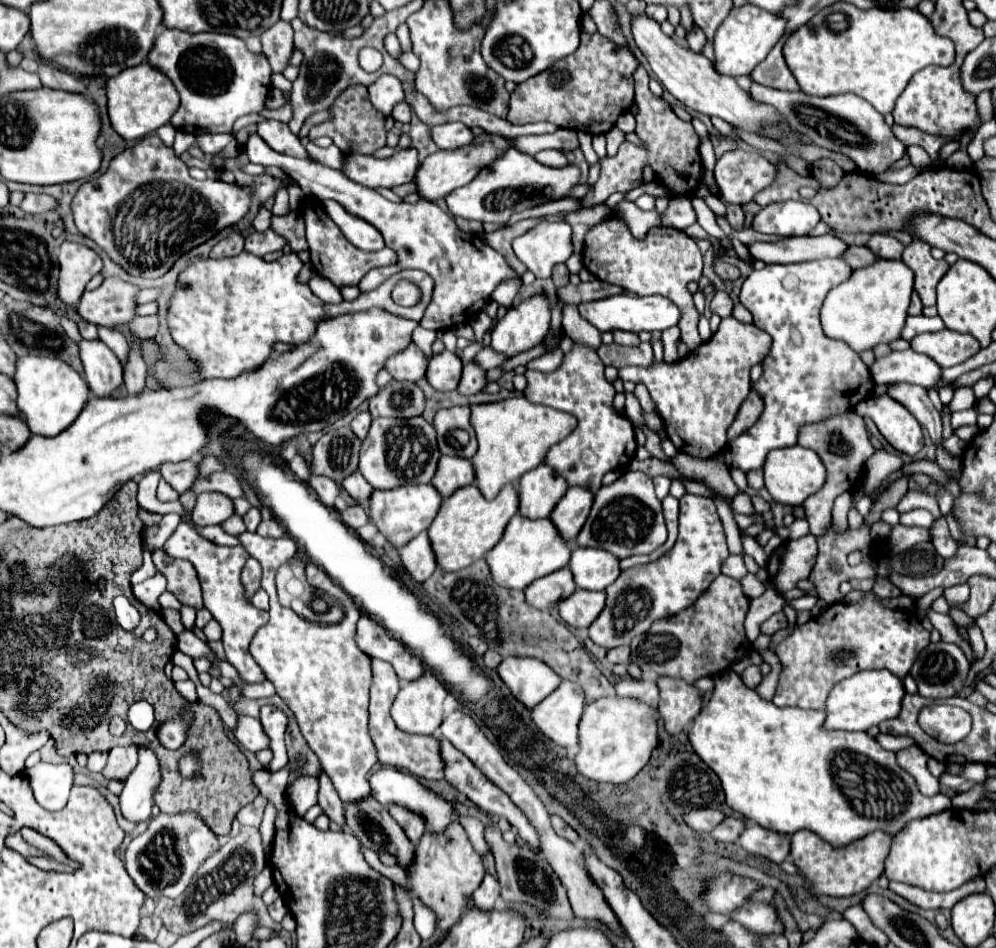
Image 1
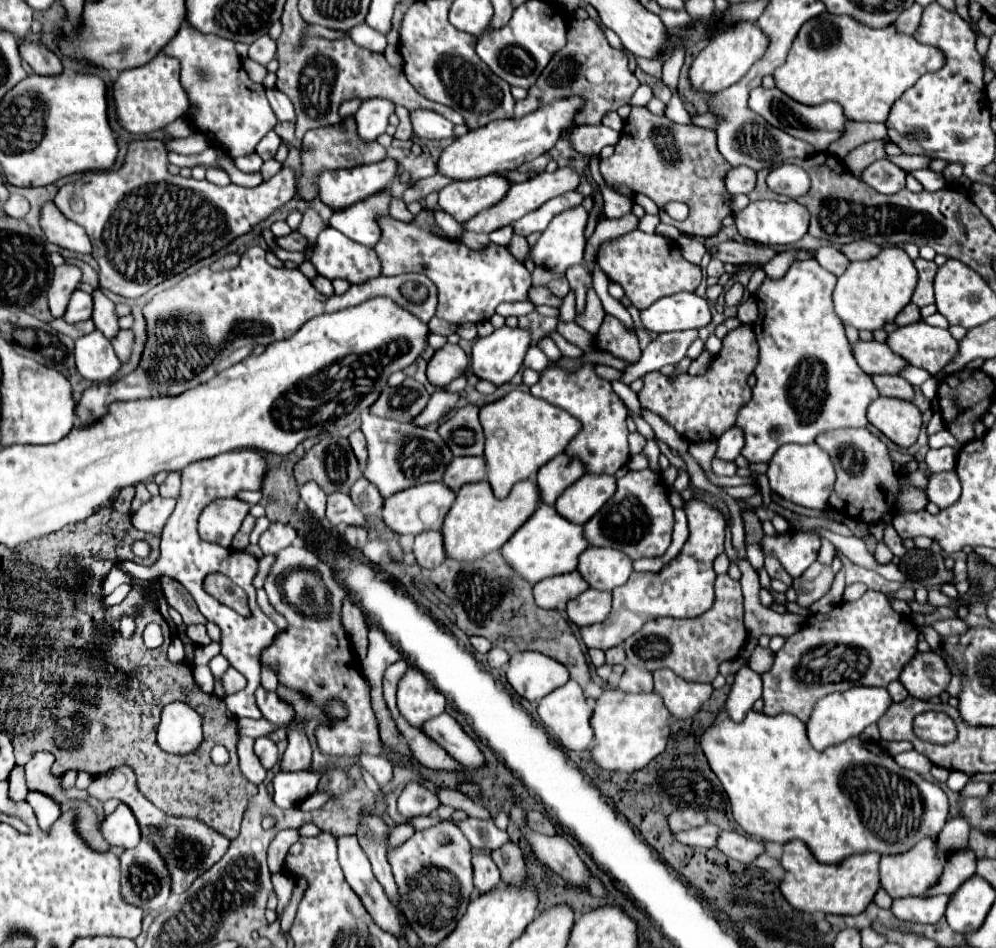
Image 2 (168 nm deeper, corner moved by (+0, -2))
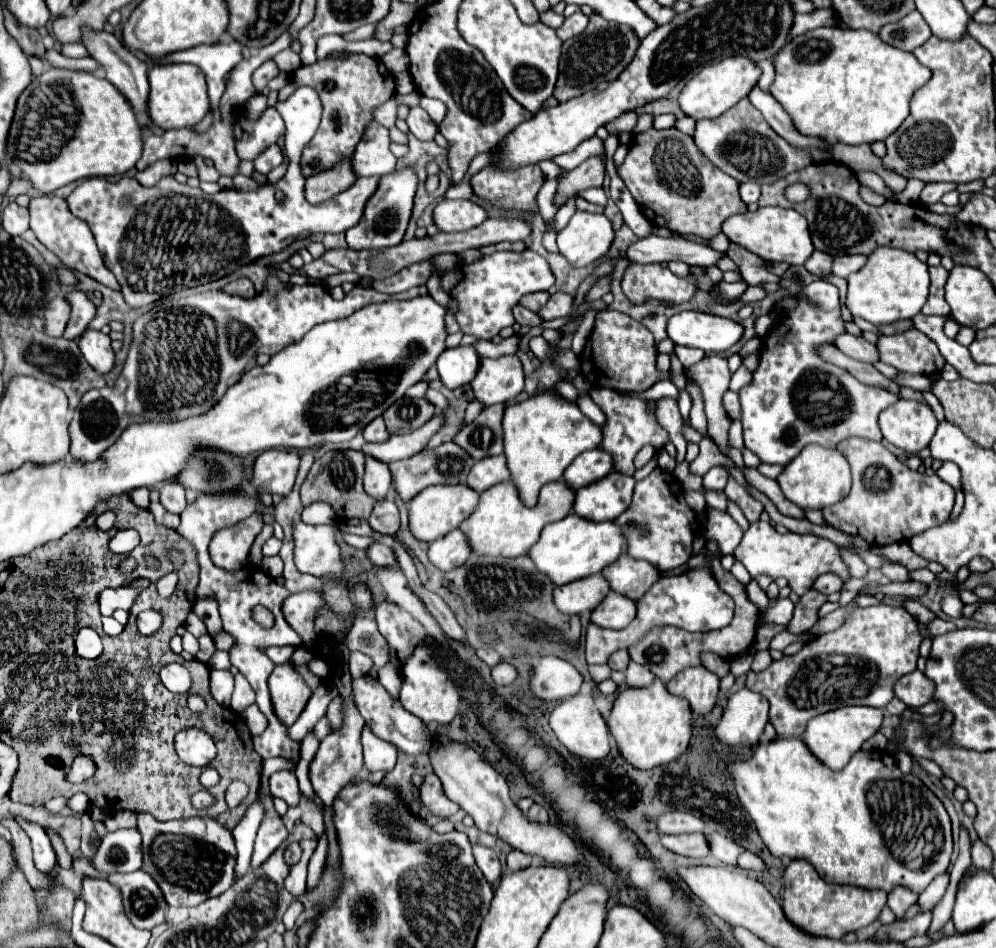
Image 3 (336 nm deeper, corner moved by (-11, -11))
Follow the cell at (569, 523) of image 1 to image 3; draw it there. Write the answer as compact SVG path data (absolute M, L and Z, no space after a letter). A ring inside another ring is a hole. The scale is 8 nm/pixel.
M611 472L605 478L577 490L573 510L587 520L615 520L631 504L635 478Z

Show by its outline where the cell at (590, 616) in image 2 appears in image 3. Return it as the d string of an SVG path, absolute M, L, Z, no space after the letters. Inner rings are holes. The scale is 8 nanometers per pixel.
M609 592L605 600L593 610L591 622L601 628L621 630L625 628L637 612L637 604L633 600L627 600L627 596L619 596L619 592Z

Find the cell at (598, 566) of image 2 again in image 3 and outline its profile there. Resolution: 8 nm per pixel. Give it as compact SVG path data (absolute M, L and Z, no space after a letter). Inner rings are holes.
M623 554L615 560L615 564L609 564L603 570L603 576L609 580L611 590L631 600L639 600L651 588L651 584L659 580L661 572L647 560L637 560Z

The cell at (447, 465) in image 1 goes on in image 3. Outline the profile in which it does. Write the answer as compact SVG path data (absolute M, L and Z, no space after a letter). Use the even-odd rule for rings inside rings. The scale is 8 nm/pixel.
M489 456L489 458L475 462L473 470L469 472L467 484L473 490L483 492L483 490L487 490L499 482L507 482L509 478L511 478L511 474L509 474L505 456Z

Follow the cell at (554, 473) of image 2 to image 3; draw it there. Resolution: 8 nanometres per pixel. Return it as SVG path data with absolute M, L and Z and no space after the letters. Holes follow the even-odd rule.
M595 448L595 450L587 450L581 456L577 456L573 460L573 464L565 470L563 478L573 490L579 490L579 488L607 476L611 470L613 470L611 454Z

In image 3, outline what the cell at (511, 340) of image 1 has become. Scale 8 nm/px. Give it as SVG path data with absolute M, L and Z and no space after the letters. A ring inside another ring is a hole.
M501 356L501 358L481 358L481 366L479 366L479 372L477 376L473 378L471 382L471 388L473 388L473 394L475 394L475 400L483 404L483 408L489 408L493 404L505 404L509 400L513 400L521 390L523 390L523 368L521 368L521 362L517 356Z

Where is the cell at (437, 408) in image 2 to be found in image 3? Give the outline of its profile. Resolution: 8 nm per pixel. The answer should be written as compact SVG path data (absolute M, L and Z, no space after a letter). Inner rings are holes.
M435 416L431 418L423 428L411 432L411 434L395 434L391 438L387 438L385 442L379 442L379 444L363 444L361 452L365 456L371 456L383 464L389 464L389 462L395 462L395 460L405 460L405 458L411 458L415 456L417 452L421 452L427 444L427 440L441 428L443 424L443 418L441 416Z

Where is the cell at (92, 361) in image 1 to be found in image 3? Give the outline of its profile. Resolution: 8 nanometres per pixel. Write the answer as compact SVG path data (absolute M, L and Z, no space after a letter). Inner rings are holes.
M87 328L83 336L79 338L79 350L83 352L83 358L99 372L105 374L115 364L115 352L111 348L111 338L99 330Z

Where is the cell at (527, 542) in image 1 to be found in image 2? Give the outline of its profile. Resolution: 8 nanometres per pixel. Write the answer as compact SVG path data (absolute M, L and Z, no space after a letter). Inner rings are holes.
M540 505L532 517L502 545L500 555L504 561L528 583L538 583L546 577L562 575L574 571L578 565L578 555L588 547L586 539L582 537L582 527L568 523L564 517L556 513L550 505Z

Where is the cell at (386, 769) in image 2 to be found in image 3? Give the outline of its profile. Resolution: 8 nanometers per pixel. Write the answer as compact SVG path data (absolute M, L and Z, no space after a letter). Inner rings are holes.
M367 724L363 726L361 732L361 744L363 744L363 756L365 756L365 768L369 772L377 772L377 770L393 770L395 762L397 762L397 748L391 742L381 740L379 736L375 736L371 732L371 728L367 728Z

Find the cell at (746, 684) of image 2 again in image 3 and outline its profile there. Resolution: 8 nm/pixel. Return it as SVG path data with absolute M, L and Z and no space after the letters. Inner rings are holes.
M747 688L731 694L721 720L715 726L717 742L729 748L755 748L765 730L767 712L769 702L761 694Z

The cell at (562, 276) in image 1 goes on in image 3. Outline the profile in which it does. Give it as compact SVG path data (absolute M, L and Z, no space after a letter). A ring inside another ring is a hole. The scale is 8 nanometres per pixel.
M557 292L549 298L549 302L537 312L541 320L555 320L555 318L565 318L573 310L573 296Z

